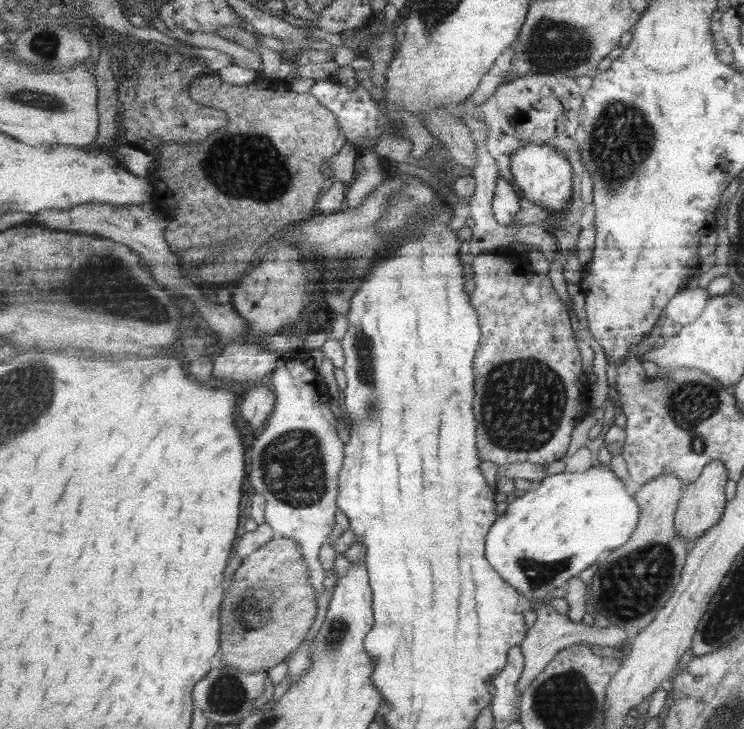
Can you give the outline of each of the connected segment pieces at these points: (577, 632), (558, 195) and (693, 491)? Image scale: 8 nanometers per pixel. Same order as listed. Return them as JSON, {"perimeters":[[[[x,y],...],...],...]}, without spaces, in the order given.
{"perimeters":[[[[544,605],[537,612],[538,619],[536,624],[530,629],[526,640],[522,642],[521,648],[524,649],[524,675],[518,681],[519,698],[525,693],[525,690],[530,688],[540,674],[544,674],[548,666],[558,658],[558,654],[562,650],[568,650],[572,646],[588,643],[586,646],[601,646],[601,647],[622,647],[626,644],[628,635],[626,635],[625,627],[616,626],[614,624],[608,627],[600,628],[596,624],[587,625],[584,623],[574,622],[567,614],[558,612],[554,605]]],[[[535,142],[522,147],[514,155],[512,172],[518,185],[524,189],[526,199],[542,204],[542,207],[550,209],[552,213],[568,212],[574,192],[574,170],[569,157],[555,146]]],[[[713,460],[702,469],[700,476],[694,482],[685,486],[674,517],[674,528],[680,538],[687,540],[688,546],[701,538],[723,515],[727,501],[725,486],[728,479],[724,463],[721,460]]]]}

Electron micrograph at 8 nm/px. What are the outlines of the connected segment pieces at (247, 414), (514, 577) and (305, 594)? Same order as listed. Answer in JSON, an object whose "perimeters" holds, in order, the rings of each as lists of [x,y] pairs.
{"perimeters":[[[[256,384],[248,390],[240,410],[256,435],[267,426],[275,412],[277,400],[277,394],[268,386]]],[[[601,463],[586,472],[556,470],[528,493],[516,498],[499,517],[487,536],[488,560],[514,588],[526,596],[527,605],[540,601],[540,598],[548,598],[557,588],[566,586],[572,578],[592,566],[598,560],[598,554],[620,548],[635,532],[641,510],[634,496],[628,496],[624,485],[610,467],[604,467]]],[[[277,536],[261,546],[243,563],[234,575],[234,584],[225,598],[223,612],[223,632],[221,654],[226,668],[236,668],[248,674],[270,670],[284,662],[290,654],[300,649],[300,645],[318,618],[318,595],[311,583],[311,570],[305,557],[303,546],[296,539]]]]}

